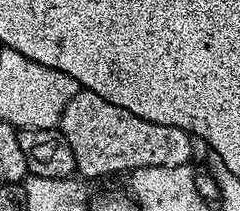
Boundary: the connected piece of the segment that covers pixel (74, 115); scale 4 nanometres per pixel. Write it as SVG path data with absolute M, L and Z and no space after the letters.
M87 89L77 92L68 103L60 129L74 152L77 174L83 178L94 179L122 171L131 173L138 167L173 167L193 162L194 139L187 131L174 125L145 123L126 108L114 106Z

